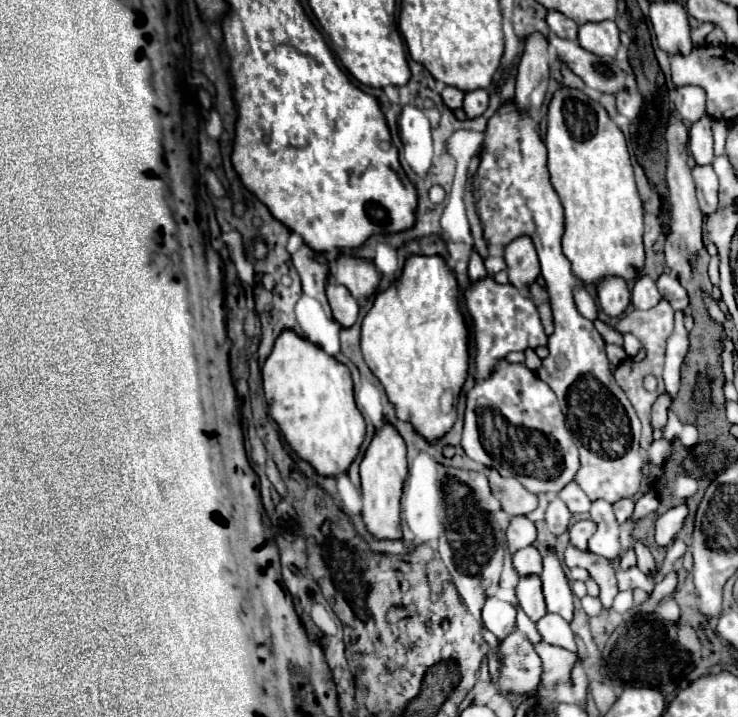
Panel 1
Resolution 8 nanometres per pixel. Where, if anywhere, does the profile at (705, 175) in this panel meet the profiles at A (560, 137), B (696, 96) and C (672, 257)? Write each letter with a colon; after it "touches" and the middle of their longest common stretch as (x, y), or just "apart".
A: apart
B: apart
C: touches (696, 194)

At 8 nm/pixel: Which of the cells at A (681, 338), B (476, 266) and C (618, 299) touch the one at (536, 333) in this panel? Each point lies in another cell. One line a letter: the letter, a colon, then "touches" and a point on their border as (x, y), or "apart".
A: apart
B: touches (480, 278)
C: apart

